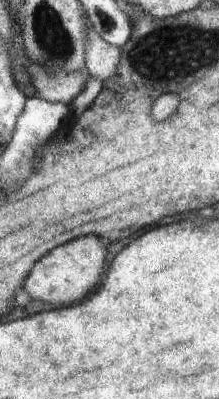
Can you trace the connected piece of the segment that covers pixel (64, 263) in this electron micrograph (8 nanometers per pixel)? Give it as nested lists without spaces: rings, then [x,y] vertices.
[[[82,236],[50,250],[44,258],[40,258],[32,266],[28,280],[24,280],[24,290],[34,300],[52,302],[52,304],[70,304],[72,300],[80,300],[82,296],[86,296],[98,284],[102,266],[104,266],[102,244],[94,236]]]

